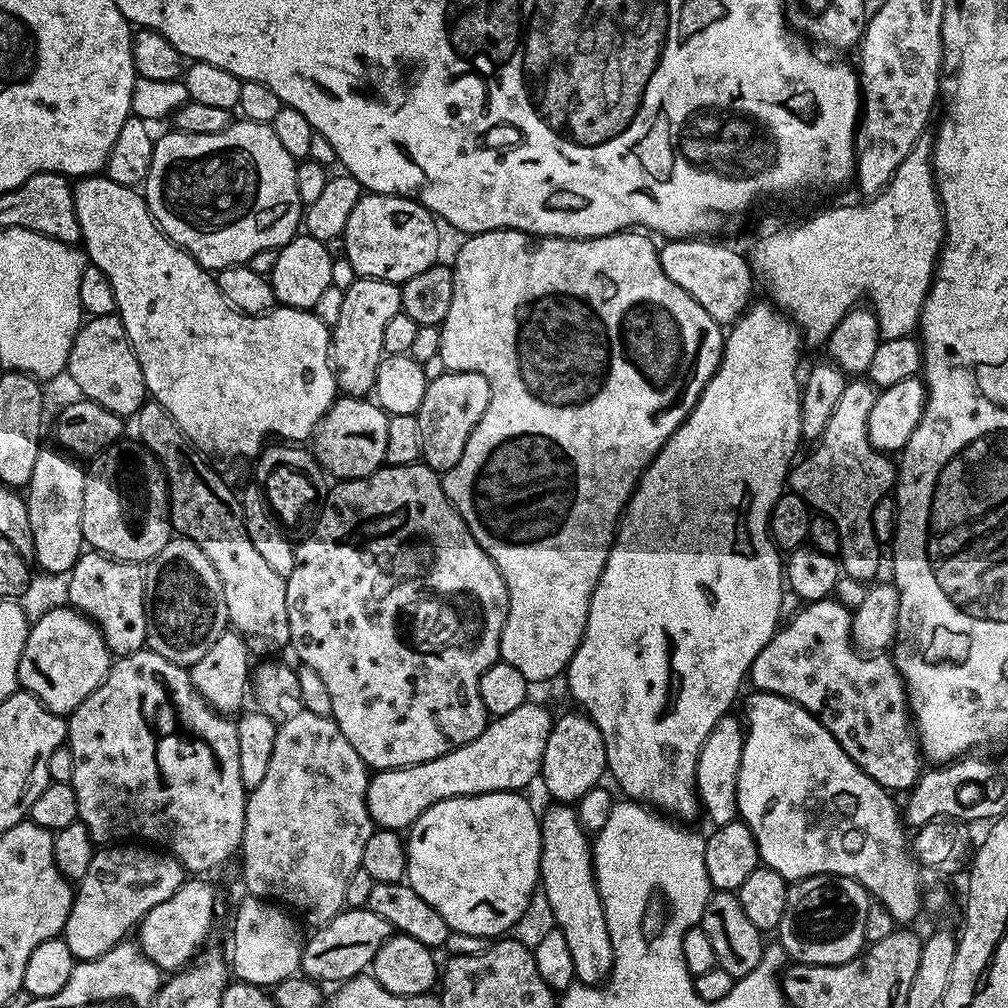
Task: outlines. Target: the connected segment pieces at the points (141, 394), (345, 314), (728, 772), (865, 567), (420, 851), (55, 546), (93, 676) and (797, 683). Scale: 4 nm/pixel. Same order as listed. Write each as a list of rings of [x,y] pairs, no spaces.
[[[119,315],[93,316],[81,323],[78,334],[74,338],[74,346],[70,346],[66,376],[72,379],[73,386],[80,391],[77,393],[83,399],[98,402],[98,406],[104,406],[106,410],[119,416],[135,417],[138,409],[146,403],[148,387],[142,378],[142,366],[138,366],[138,358],[134,354],[132,343],[122,326]]]
[[[353,279],[353,284],[344,292],[340,300],[340,309],[336,312],[336,325],[330,328],[330,355],[332,357],[332,373],[336,375],[336,387],[341,393],[350,396],[367,397],[376,386],[376,368],[384,355],[382,334],[386,322],[394,318],[394,314],[402,311],[400,306],[400,289],[388,280]]]
[[[735,714],[718,718],[714,730],[706,738],[702,750],[698,754],[696,767],[696,794],[700,797],[703,815],[708,815],[712,826],[729,824],[737,819],[736,795],[738,794],[738,774],[742,766],[742,750],[744,749],[745,725]]]
[[[849,379],[842,390],[842,398],[838,398],[838,406],[834,406],[834,414],[830,414],[830,422],[826,422],[826,430],[820,435],[819,440],[815,441],[813,448],[816,449],[804,461],[801,459],[790,472],[791,491],[798,493],[808,503],[809,508],[821,516],[829,516],[838,526],[840,535],[838,559],[843,575],[865,582],[875,581],[879,577],[876,575],[880,572],[880,552],[882,552],[882,546],[876,541],[872,529],[872,511],[876,503],[893,491],[898,471],[897,465],[893,461],[891,464],[888,461],[891,459],[877,450],[866,434],[866,418],[870,418],[870,409],[874,407],[876,394],[877,389],[867,379]]]
[[[487,792],[477,796],[455,796],[449,800],[438,802],[430,810],[426,810],[416,820],[415,824],[406,832],[406,851],[408,853],[408,870],[406,883],[408,883],[418,895],[426,898],[442,914],[449,929],[453,933],[461,932],[464,936],[492,936],[488,938],[500,938],[505,935],[507,928],[512,928],[524,916],[528,903],[532,900],[532,891],[537,891],[540,879],[540,822],[538,812],[532,809],[530,801],[520,792]]]
[[[41,450],[38,454],[38,462],[34,462],[34,474],[30,478],[26,489],[28,513],[30,514],[30,534],[34,534],[34,564],[41,573],[56,573],[58,571],[72,571],[74,562],[80,557],[85,547],[82,534],[82,494],[84,493],[83,467],[79,468],[77,461],[71,455],[63,451],[48,452]]]
[[[65,606],[31,621],[16,678],[23,691],[34,694],[51,712],[70,714],[106,678],[113,659],[100,627],[83,612]]]
[[[835,598],[827,600],[813,600],[805,603],[796,609],[796,612],[787,622],[781,623],[777,627],[776,632],[770,638],[770,642],[766,642],[766,646],[762,646],[762,650],[754,658],[750,669],[750,684],[752,680],[752,688],[758,692],[773,692],[787,700],[793,700],[798,706],[802,706],[811,716],[818,718],[818,722],[822,722],[822,726],[826,726],[826,730],[830,730],[830,734],[838,742],[838,746],[842,746],[842,750],[846,750],[846,754],[852,761],[863,770],[870,778],[874,778],[874,782],[878,782],[883,788],[895,790],[895,788],[911,789],[916,783],[916,779],[922,774],[920,768],[920,760],[922,761],[922,753],[917,737],[914,735],[914,724],[910,719],[910,709],[908,707],[908,693],[904,686],[904,679],[900,677],[896,664],[888,654],[865,654],[856,647],[852,639],[852,612],[845,604],[841,604]]]

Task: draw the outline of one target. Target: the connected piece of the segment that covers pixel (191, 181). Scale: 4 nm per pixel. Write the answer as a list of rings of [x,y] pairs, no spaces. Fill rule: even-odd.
[[[243,118],[229,123],[228,127],[215,132],[214,134],[190,134],[179,130],[171,130],[165,136],[157,135],[155,137],[154,158],[150,162],[150,174],[143,182],[142,195],[144,201],[148,204],[150,214],[155,218],[156,225],[163,230],[164,235],[172,241],[178,248],[190,253],[205,270],[219,270],[229,268],[235,264],[247,264],[254,254],[262,250],[277,250],[289,244],[302,228],[302,205],[300,195],[298,194],[298,178],[296,177],[296,166],[298,160],[286,152],[282,143],[278,140],[277,134],[272,124],[259,124],[253,120]]]

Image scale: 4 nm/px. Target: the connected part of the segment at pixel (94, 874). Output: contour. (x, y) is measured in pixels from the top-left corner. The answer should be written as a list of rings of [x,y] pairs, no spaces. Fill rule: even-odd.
[[[104,846],[90,858],[90,867],[78,882],[74,892],[72,909],[64,923],[62,938],[70,946],[70,954],[77,961],[93,960],[109,952],[125,939],[128,931],[135,929],[147,912],[158,902],[166,902],[174,890],[184,884],[186,873],[175,856],[152,846]]]

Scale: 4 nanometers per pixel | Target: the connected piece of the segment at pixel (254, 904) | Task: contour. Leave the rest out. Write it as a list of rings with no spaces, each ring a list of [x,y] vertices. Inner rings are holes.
[[[245,895],[243,899],[234,918],[232,956],[230,952],[231,971],[235,979],[241,983],[258,985],[263,988],[275,987],[299,971],[301,954],[304,951],[304,933],[302,934],[301,925],[297,919],[287,909],[258,896]]]

